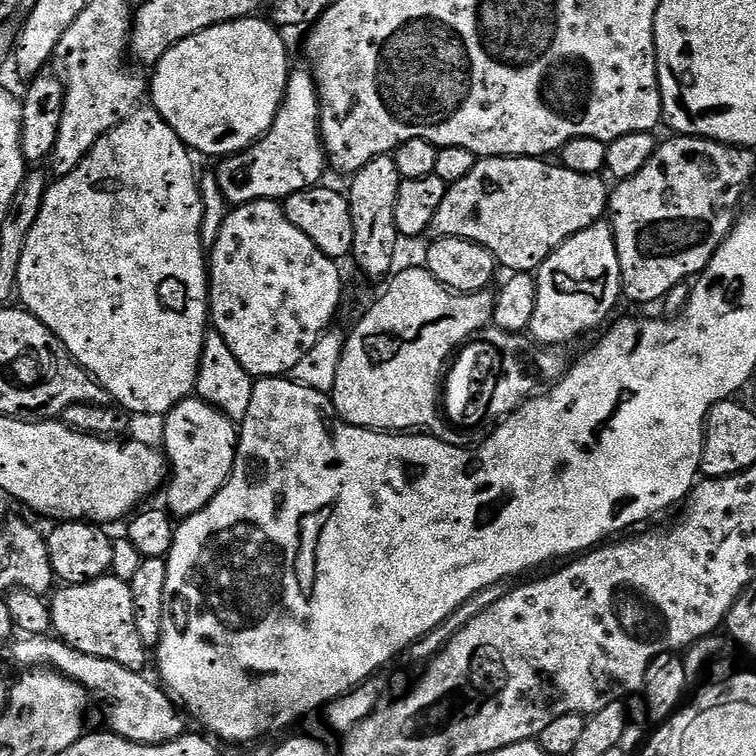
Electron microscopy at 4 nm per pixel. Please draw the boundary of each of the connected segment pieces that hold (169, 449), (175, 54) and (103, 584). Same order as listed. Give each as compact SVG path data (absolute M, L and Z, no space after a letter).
M189 398L178 402L178 406L171 408L168 415L163 417L162 424L164 424L162 451L170 461L170 479L166 484L166 490L168 486L166 508L173 517L187 518L202 511L220 493L222 486L226 486L236 461L238 424L237 421L226 418L226 414L222 414L214 406L210 406L199 398Z
M245 16L243 20L231 20L210 26L198 34L190 34L190 38L182 38L182 42L170 46L170 50L166 50L166 54L162 54L162 58L151 69L151 107L193 153L223 158L246 150L266 135L284 103L284 91L288 89L290 75L288 48L275 24L267 19L256 19L260 18Z
M111 574L85 584L64 584L51 593L52 627L55 635L74 650L94 658L106 658L126 666L126 670L144 672L150 652L138 638L132 585Z

